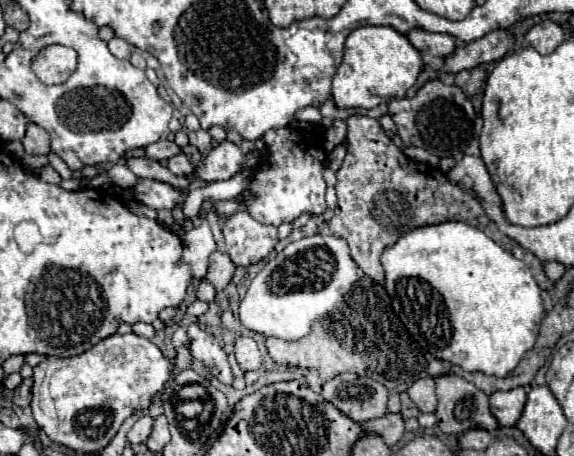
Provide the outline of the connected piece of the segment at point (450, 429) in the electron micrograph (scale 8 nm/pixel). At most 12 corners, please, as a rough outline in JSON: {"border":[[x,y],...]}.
{"border":[[462,377],[436,379],[438,427],[460,437],[498,429],[488,395]]}

